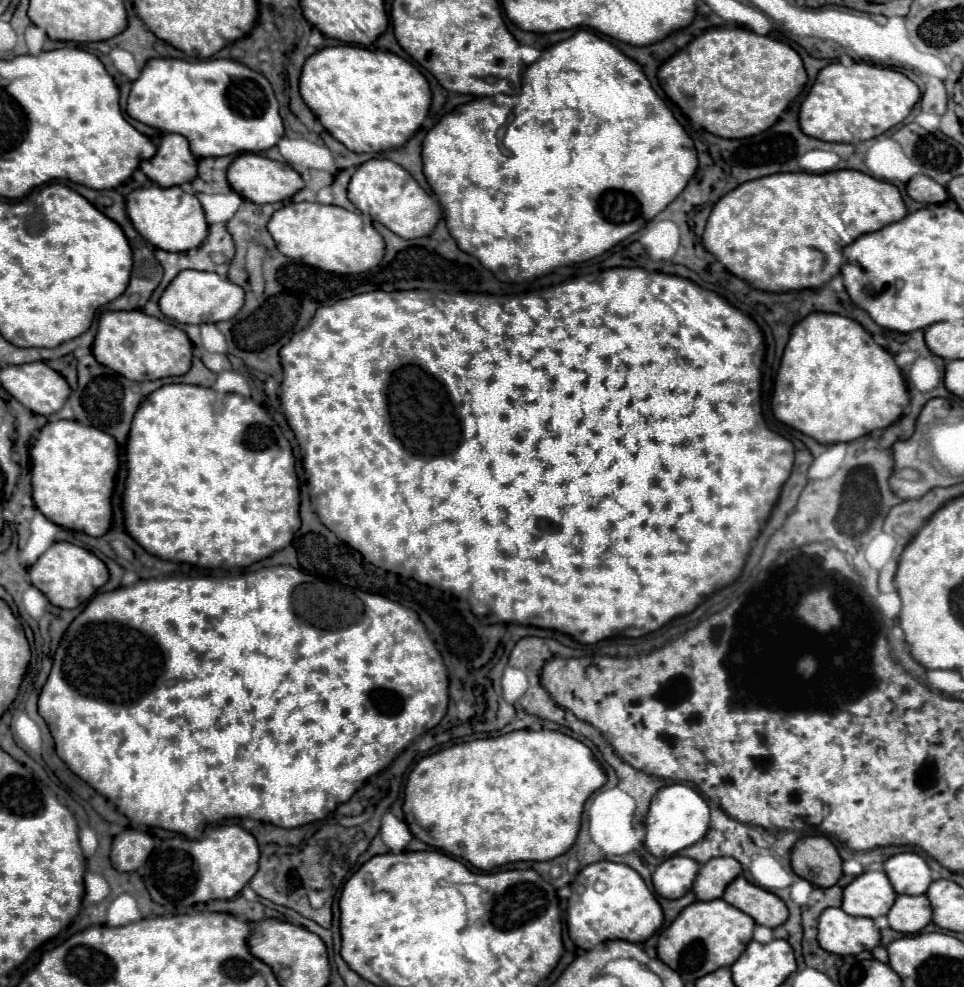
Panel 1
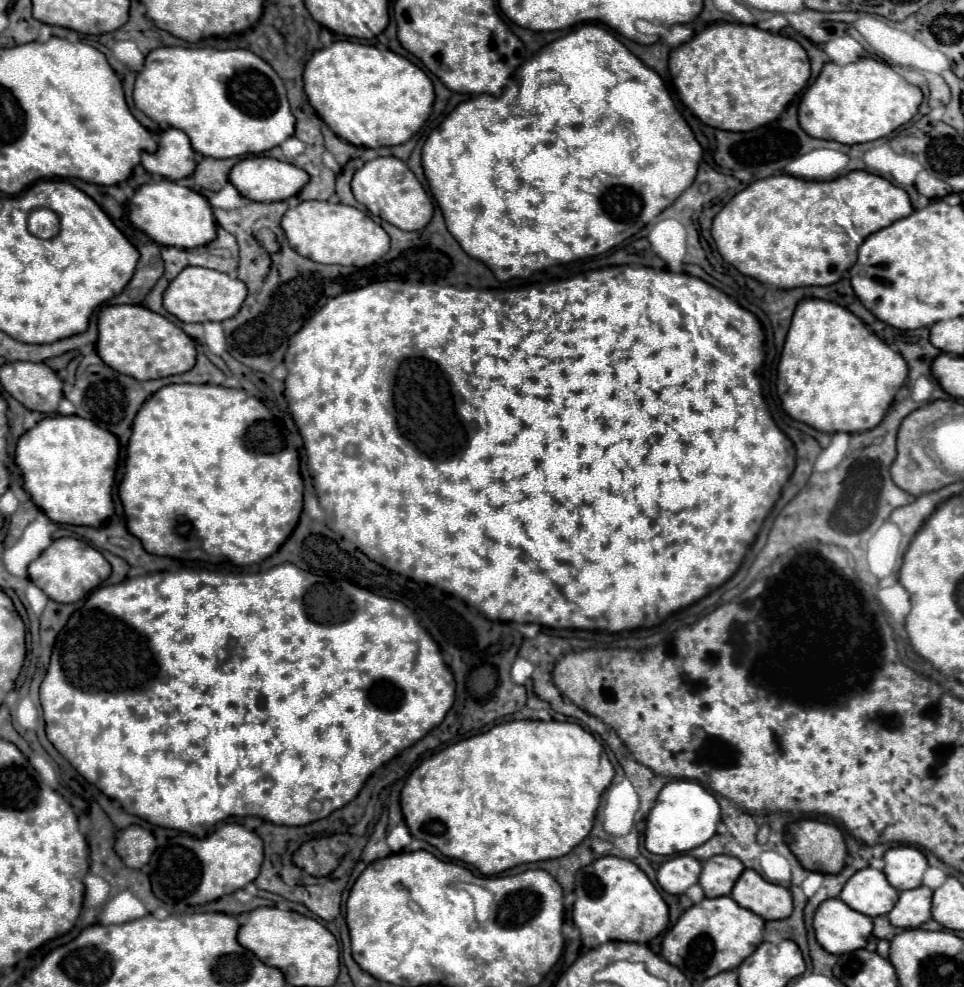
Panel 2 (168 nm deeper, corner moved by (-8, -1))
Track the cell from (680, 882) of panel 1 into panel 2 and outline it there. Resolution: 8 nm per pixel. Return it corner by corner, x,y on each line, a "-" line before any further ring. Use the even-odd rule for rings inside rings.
678,855
674,859
668,859
658,869
658,885
672,895
682,895
686,889
694,883
698,883
698,875
702,871
702,865
698,859
690,855

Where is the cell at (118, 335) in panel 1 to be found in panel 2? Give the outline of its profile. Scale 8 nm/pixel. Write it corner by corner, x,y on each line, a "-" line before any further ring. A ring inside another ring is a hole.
106,305
98,313
98,341
96,351
100,359
114,371
130,375
138,381
160,379
168,375
186,373
196,363
194,339
188,337
166,317
142,305

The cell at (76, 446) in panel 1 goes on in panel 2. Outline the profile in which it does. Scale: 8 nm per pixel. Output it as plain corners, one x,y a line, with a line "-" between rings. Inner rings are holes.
52,415
26,431
16,445
14,461
24,477
24,489
44,515
56,523
100,527
112,513
112,483
118,459
118,439
78,415

